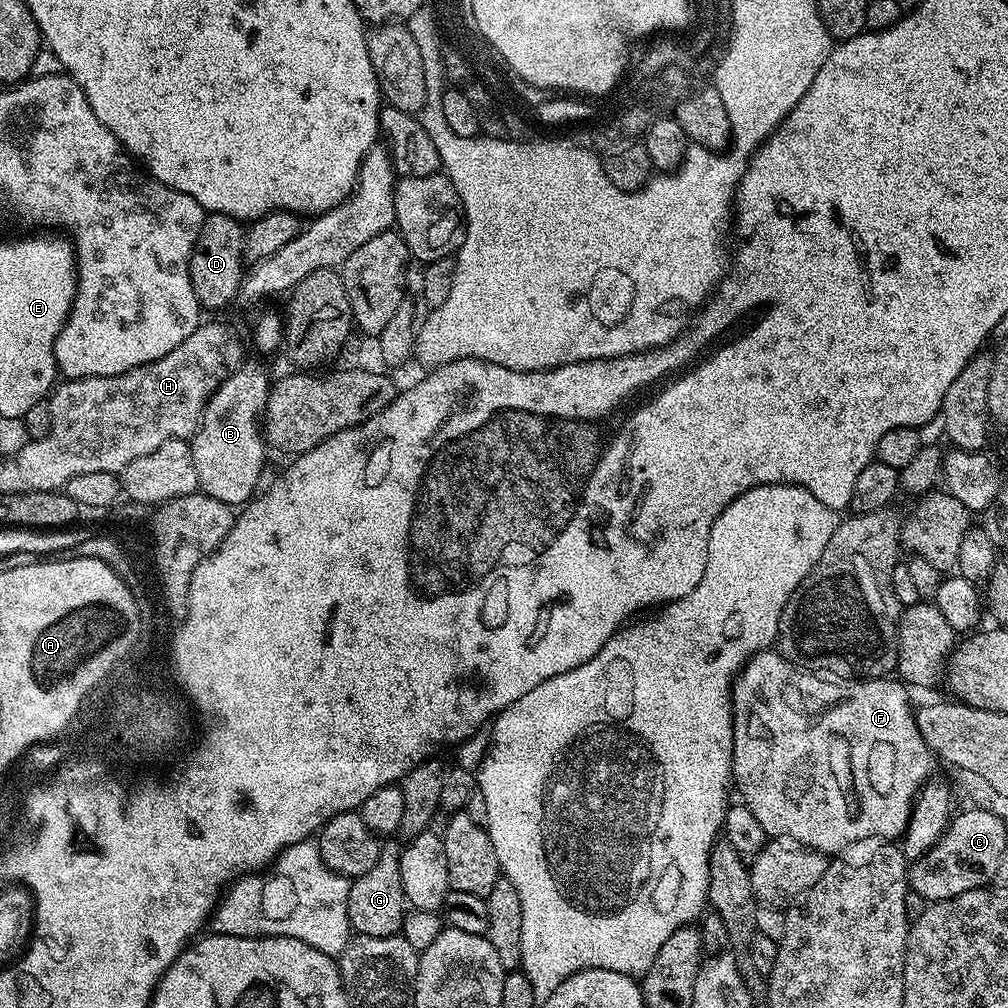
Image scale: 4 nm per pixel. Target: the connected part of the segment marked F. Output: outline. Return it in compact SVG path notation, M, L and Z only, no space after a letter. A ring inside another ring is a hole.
M776 650L762 651L756 656L751 656L744 663L732 685L732 778L735 791L736 788L740 791L739 799L748 807L750 814L754 814L758 822L762 822L762 830L766 830L769 837L797 840L806 847L815 848L817 852L825 854L840 852L851 844L860 844L863 840L874 839L875 836L881 836L879 839L884 842L892 842L903 837L904 831L908 828L908 819L912 816L916 797L919 796L921 788L929 783L931 776L928 775L935 770L938 760L928 749L918 730L913 705L908 705L908 696L904 693L905 685L893 680L892 678L879 680L825 678L815 672L797 668ZM846 796L872 796L872 798L868 798L868 802L864 800L862 804L864 814L850 814L854 812L856 802L852 802Z

